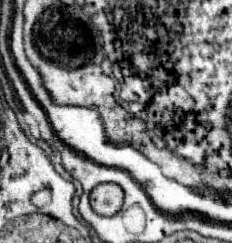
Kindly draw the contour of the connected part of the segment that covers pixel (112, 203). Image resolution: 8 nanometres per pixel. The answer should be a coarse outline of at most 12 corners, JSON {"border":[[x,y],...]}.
{"border":[[101,183],[91,191],[99,215],[115,215],[123,205],[123,189]]}

